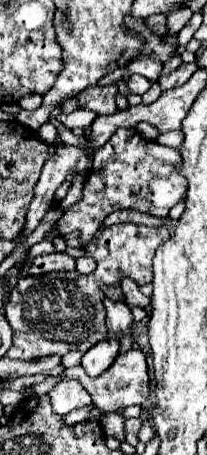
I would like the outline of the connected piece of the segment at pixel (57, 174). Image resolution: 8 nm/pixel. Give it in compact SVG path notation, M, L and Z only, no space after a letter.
M71 145L57 147L57 155L53 155L53 159L49 159L49 163L43 167L41 179L35 187L35 199L29 207L27 227L25 227L23 235L29 235L39 225L39 221L43 219L43 215L49 209L49 201L53 199L55 191L61 187L65 177L71 171L89 169L89 165L91 165L91 161L89 161L89 155L85 151L71 147Z

